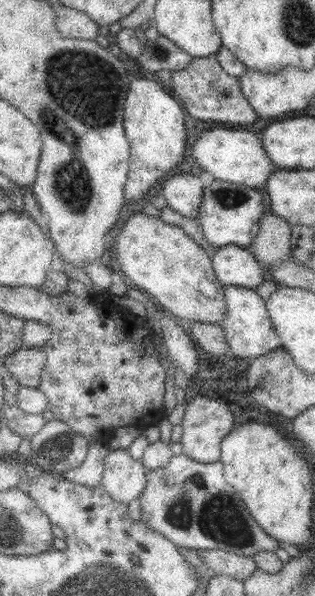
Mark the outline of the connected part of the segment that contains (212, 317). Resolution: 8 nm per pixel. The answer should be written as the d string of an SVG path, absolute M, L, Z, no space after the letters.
M136 213L129 219L112 244L114 260L117 270L122 270L129 278L131 286L139 289L164 306L171 317L183 324L191 322L205 322L207 324L219 325L227 314L227 301L225 301L225 286L221 285L215 278L211 254L198 242L184 233L179 227L163 223L161 218L154 218Z

